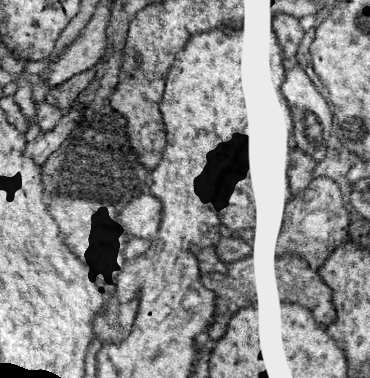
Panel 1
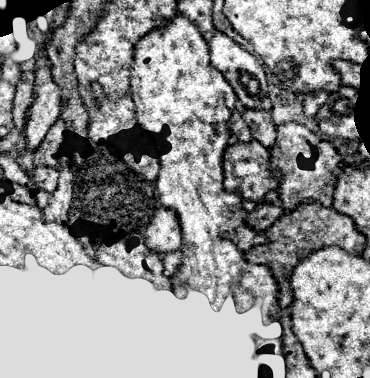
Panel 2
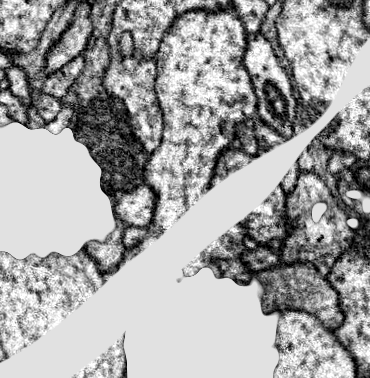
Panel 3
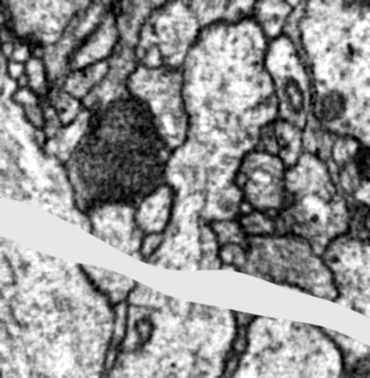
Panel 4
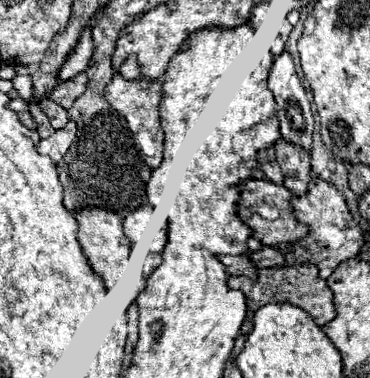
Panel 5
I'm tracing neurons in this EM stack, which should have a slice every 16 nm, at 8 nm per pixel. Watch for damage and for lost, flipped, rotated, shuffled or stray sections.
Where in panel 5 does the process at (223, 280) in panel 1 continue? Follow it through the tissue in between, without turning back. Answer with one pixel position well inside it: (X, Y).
(297, 285)

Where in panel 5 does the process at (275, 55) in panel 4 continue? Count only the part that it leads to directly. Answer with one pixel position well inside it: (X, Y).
(294, 107)

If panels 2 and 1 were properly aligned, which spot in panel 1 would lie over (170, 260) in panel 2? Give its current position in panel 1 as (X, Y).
(135, 246)

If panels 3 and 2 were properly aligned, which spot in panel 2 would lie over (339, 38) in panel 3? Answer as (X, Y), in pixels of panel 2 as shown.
(286, 0)

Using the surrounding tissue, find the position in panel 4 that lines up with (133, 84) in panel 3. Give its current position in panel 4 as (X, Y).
(158, 91)

